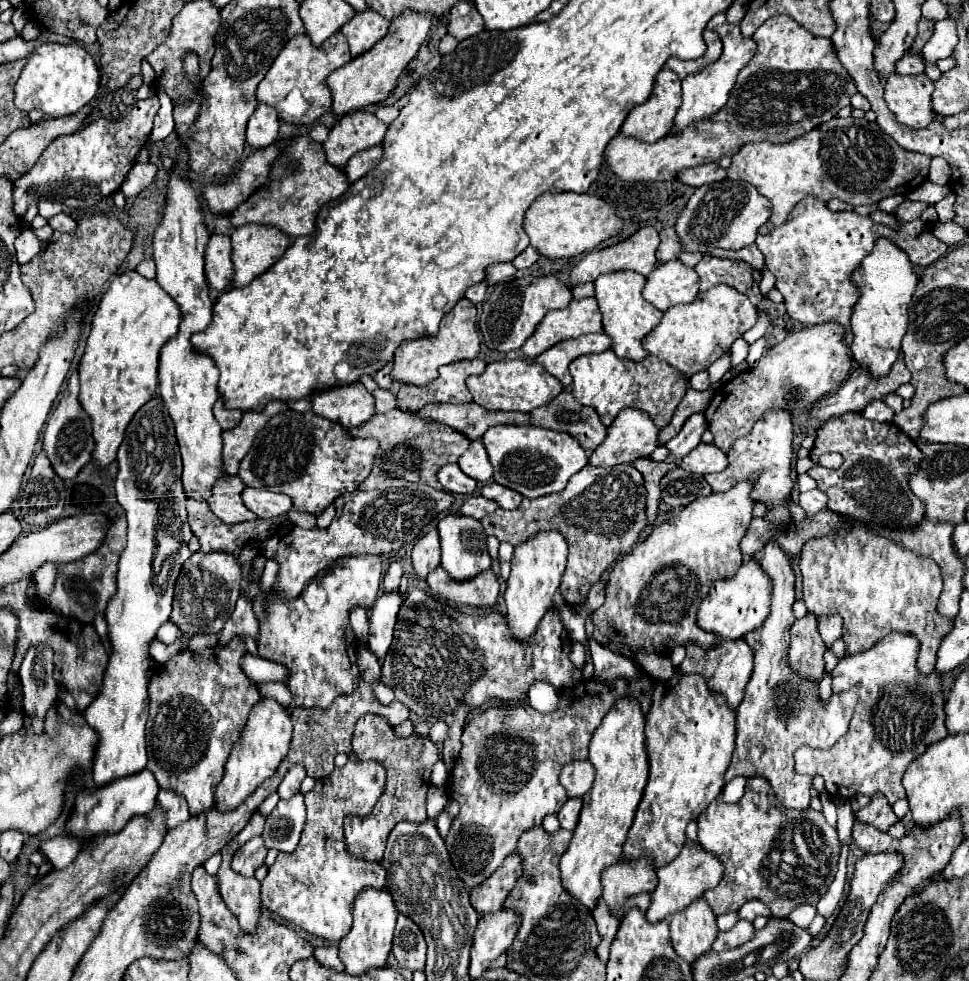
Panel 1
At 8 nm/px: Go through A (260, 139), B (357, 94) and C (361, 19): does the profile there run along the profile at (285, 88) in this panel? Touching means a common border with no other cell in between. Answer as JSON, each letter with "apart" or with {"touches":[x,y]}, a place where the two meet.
{"A":{"touches":[271,107]},"B":{"touches":[327,84]},"C":{"touches":[347,43]}}

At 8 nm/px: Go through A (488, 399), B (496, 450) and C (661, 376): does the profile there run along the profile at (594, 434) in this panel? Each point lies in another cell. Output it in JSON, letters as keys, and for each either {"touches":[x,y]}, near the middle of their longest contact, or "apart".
{"A":{"touches":[549,402]},"B":{"touches":[563,433]},"C":{"touches":[588,405]}}

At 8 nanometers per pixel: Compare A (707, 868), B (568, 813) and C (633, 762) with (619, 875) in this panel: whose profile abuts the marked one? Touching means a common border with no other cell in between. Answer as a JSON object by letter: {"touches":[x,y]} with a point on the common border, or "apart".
{"A":{"touches":[657,881]},"B":"apart","C":{"touches":[602,873]}}

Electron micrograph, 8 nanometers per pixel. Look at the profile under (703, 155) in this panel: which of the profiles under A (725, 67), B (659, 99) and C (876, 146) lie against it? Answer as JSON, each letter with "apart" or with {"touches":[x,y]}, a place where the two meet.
{"A":{"touches":[729,93]},"B":{"touches":[641,140]},"C":{"touches":[784,141]}}

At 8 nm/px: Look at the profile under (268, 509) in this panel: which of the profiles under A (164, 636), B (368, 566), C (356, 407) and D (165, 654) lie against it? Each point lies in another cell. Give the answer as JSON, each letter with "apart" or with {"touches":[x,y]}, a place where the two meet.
{"A":"apart","B":"apart","C":"apart","D":"apart"}

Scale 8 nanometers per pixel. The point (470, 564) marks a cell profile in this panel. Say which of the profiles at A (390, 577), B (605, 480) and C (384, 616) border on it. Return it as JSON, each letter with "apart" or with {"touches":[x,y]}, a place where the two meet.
{"A":"apart","B":{"touches":[483,528]},"C":"apart"}

